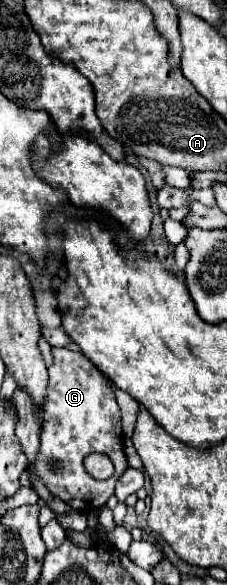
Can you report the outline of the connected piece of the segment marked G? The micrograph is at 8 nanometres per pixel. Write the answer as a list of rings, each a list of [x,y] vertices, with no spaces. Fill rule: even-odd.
[[[52,348],[52,354],[54,354],[54,364],[48,368],[50,382],[48,382],[48,394],[46,394],[46,402],[44,402],[44,424],[42,424],[42,436],[40,436],[40,454],[36,458],[34,472],[46,482],[46,488],[54,496],[58,496],[66,504],[70,504],[74,510],[98,510],[114,494],[114,484],[116,484],[118,476],[128,468],[128,462],[126,462],[126,456],[124,456],[124,450],[122,450],[120,408],[116,404],[114,392],[106,384],[106,378],[78,350]],[[90,452],[108,454],[110,460],[114,462],[116,470],[108,480],[98,482],[84,470],[82,460]]]

